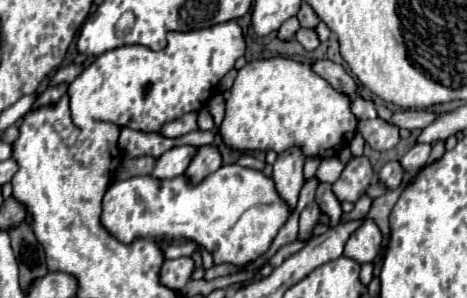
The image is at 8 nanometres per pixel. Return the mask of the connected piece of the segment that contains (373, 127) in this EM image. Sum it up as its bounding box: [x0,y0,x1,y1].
[357,119,399,151]

